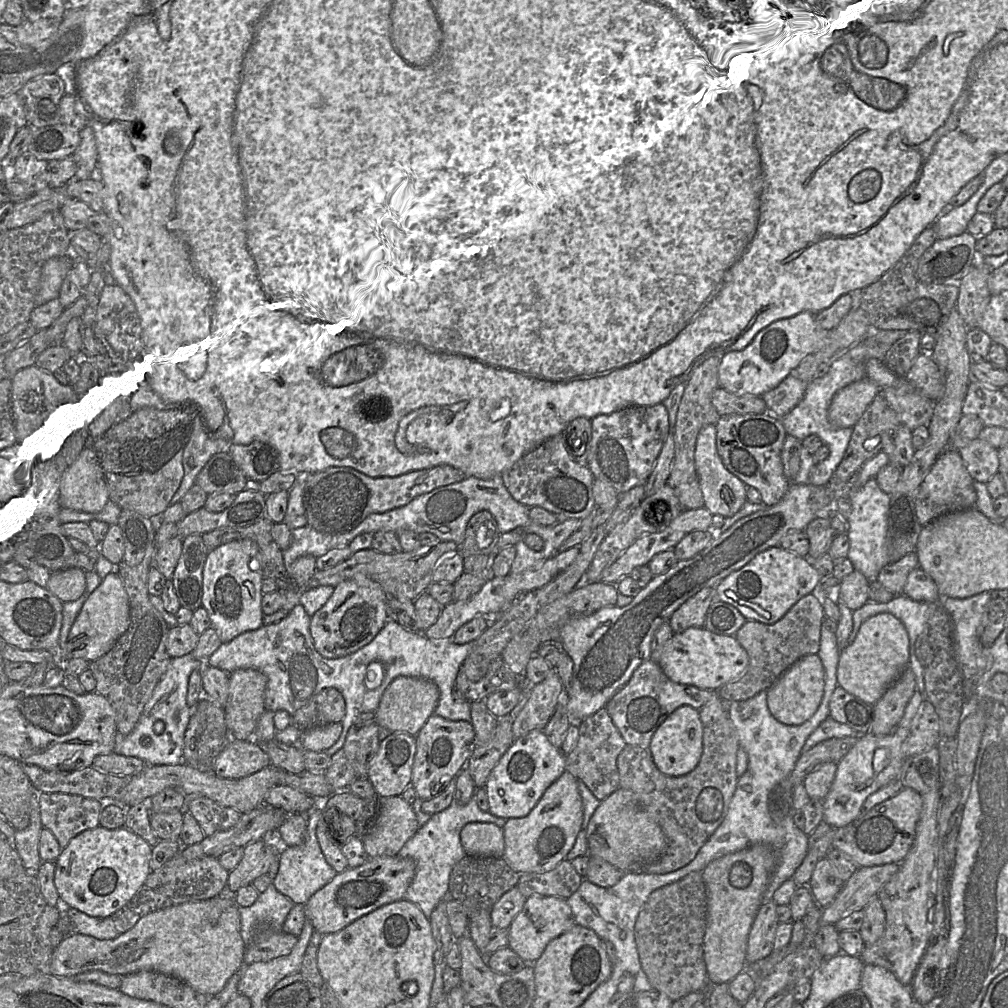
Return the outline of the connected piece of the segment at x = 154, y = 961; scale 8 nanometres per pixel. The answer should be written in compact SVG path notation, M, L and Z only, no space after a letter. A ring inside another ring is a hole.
M208 899L189 901L149 912L131 929L113 939L69 934L54 948L50 973L72 977L92 970L120 975L149 970L175 977L200 993L216 995L244 964L246 945L236 903L222 912L216 924L205 919L207 911Z

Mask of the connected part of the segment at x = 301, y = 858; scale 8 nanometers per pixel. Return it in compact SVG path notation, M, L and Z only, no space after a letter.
M317 806L306 815L306 833L303 842L296 846L280 847L279 869L272 882L275 888L288 897L294 905L305 905L310 897L332 881L338 874L326 861L316 836L316 828L322 816Z

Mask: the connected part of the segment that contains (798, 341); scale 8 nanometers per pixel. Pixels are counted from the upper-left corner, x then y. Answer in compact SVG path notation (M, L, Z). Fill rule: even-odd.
M809 311L774 321L760 330L744 350L723 354L718 368L719 386L734 395L762 396L793 374L801 360L815 350L827 333Z

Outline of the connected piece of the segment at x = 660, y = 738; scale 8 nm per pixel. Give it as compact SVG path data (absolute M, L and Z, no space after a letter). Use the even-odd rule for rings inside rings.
M688 705L680 706L668 715L655 731L649 746L658 770L671 777L690 773L697 766L702 755L703 729L699 710Z

